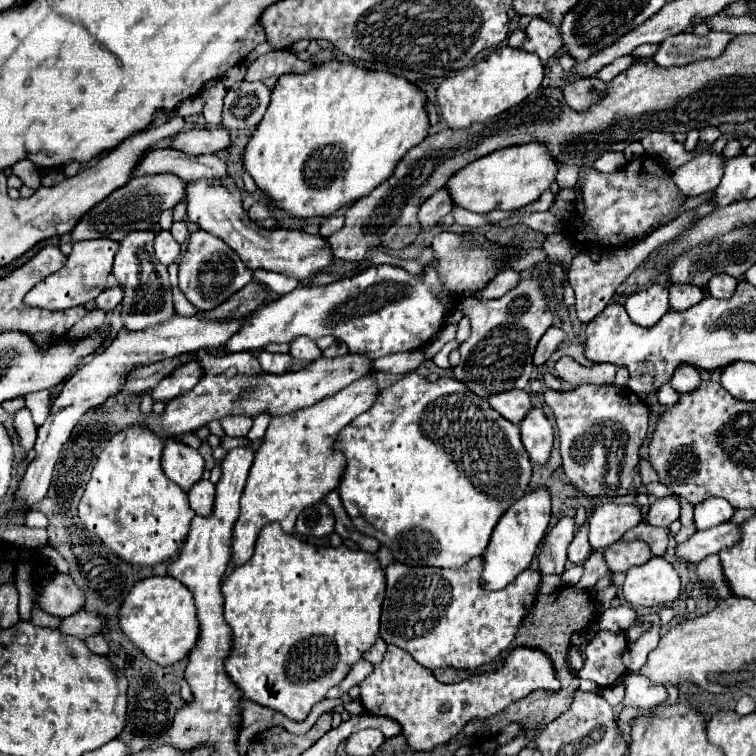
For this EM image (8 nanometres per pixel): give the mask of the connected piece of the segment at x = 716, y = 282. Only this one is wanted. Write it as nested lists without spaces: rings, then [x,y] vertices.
[[[717,274],[709,280],[707,290],[713,298],[729,298],[737,290],[737,280],[729,274]]]

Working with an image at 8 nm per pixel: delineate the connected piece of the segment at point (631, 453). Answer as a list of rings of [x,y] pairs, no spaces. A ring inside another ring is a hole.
[[[583,384],[565,390],[547,390],[545,404],[553,410],[559,438],[563,472],[583,498],[625,496],[641,486],[639,448],[647,438],[649,408],[625,386]]]

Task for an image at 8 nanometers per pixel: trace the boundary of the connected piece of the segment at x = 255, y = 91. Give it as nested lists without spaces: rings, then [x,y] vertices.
[[[237,82],[225,96],[223,126],[229,130],[255,128],[271,100],[271,88],[263,82]]]

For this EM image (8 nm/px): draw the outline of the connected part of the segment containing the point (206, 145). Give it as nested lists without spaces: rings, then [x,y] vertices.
[[[201,128],[181,132],[173,138],[173,148],[187,154],[219,154],[231,148],[231,136],[225,128]]]

